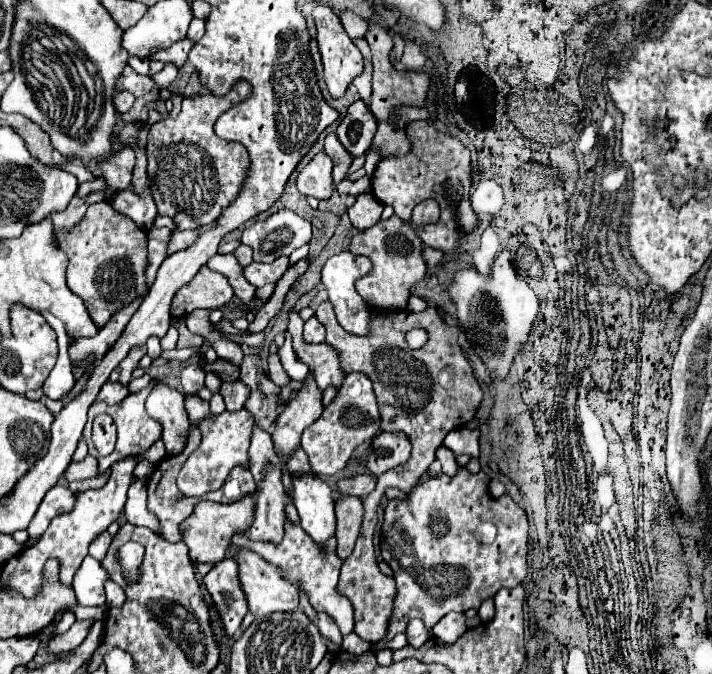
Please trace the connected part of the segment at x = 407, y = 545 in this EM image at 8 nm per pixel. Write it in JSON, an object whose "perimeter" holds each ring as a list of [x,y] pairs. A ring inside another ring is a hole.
{"perimeter":[[[466,468],[460,476],[448,478],[444,474],[420,482],[406,502],[390,500],[382,524],[382,558],[394,570],[396,598],[394,610],[384,642],[392,640],[396,634],[404,634],[408,622],[420,618],[428,630],[446,616],[450,610],[466,612],[470,608],[478,610],[486,598],[496,596],[500,588],[514,588],[526,576],[526,554],[528,554],[528,520],[524,510],[508,496],[492,498],[488,492],[488,476],[484,472],[470,474]],[[430,588],[460,588],[456,594],[434,598]]]}

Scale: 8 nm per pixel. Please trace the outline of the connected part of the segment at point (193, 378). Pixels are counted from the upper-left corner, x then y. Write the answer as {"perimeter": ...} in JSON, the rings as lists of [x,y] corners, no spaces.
{"perimeter":[[[186,366],[182,372],[182,386],[186,394],[198,394],[198,390],[204,386],[204,368],[196,366]]]}

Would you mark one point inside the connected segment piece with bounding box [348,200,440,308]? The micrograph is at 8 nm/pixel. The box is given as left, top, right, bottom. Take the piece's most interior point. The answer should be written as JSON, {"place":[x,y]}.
{"place":[394,247]}

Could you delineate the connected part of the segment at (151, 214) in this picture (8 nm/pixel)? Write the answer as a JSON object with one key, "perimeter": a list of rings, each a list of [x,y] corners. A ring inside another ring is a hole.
{"perimeter":[[[122,190],[122,192],[114,198],[112,208],[114,208],[116,212],[126,214],[128,218],[132,218],[132,220],[134,220],[140,228],[144,228],[144,230],[150,230],[154,218],[158,216],[156,204],[154,204],[154,200],[152,200],[150,194],[138,196],[138,194],[134,194],[132,190]]]}

